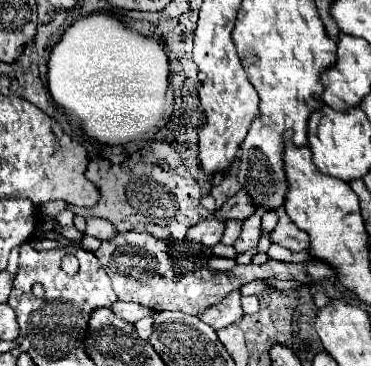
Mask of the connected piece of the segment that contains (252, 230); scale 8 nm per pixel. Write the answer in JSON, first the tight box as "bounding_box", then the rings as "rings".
{"bounding_box":[234,215,262,253],"rings":[[[252,215],[252,217],[248,217],[248,219],[242,221],[242,235],[240,235],[238,241],[234,243],[234,249],[236,249],[238,253],[244,253],[244,251],[256,247],[258,241],[260,241],[260,237],[262,237],[260,217],[254,217],[254,215]]]}

